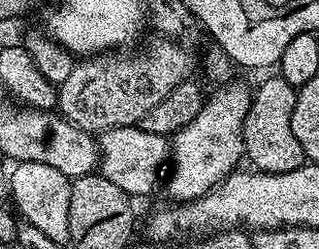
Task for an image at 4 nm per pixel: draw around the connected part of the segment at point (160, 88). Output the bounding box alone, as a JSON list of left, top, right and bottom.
[56,36,198,132]

